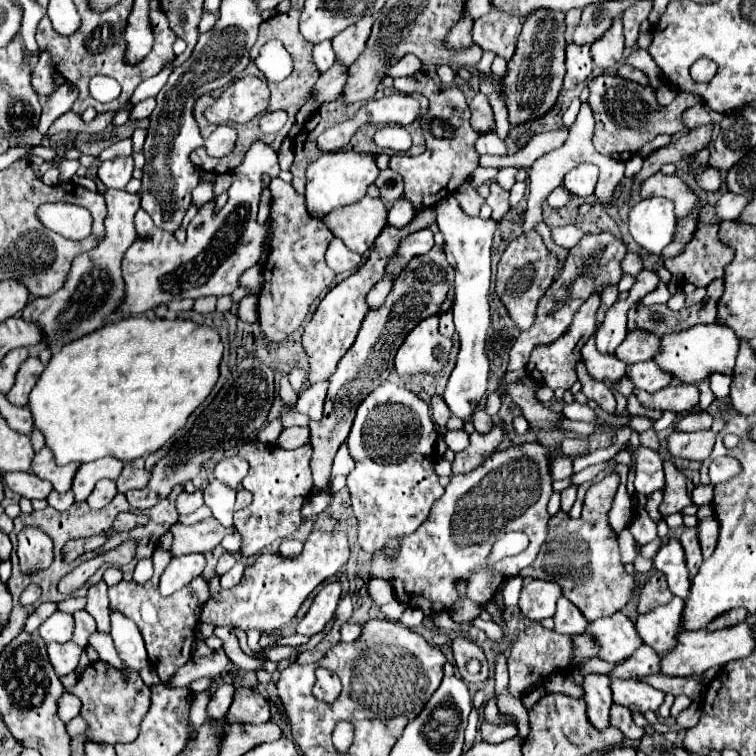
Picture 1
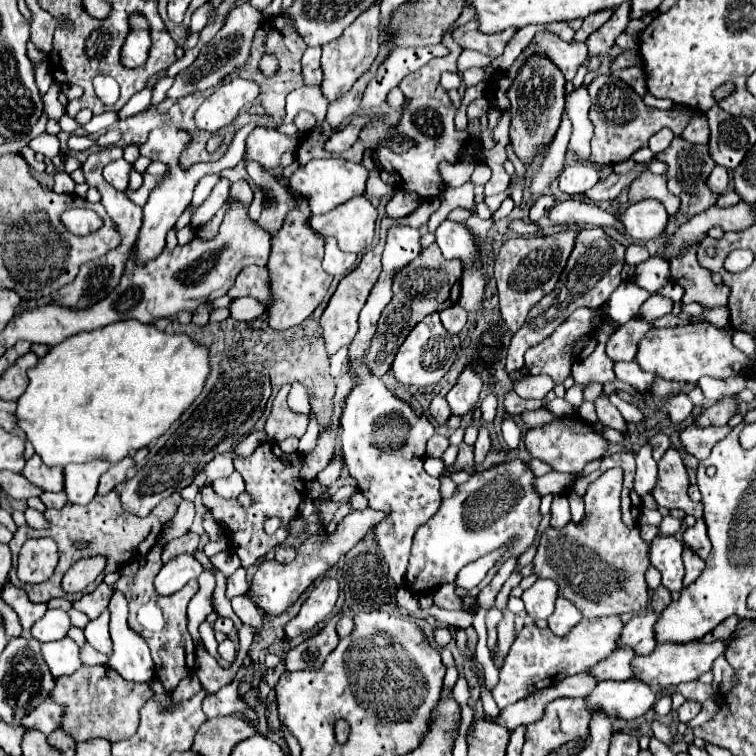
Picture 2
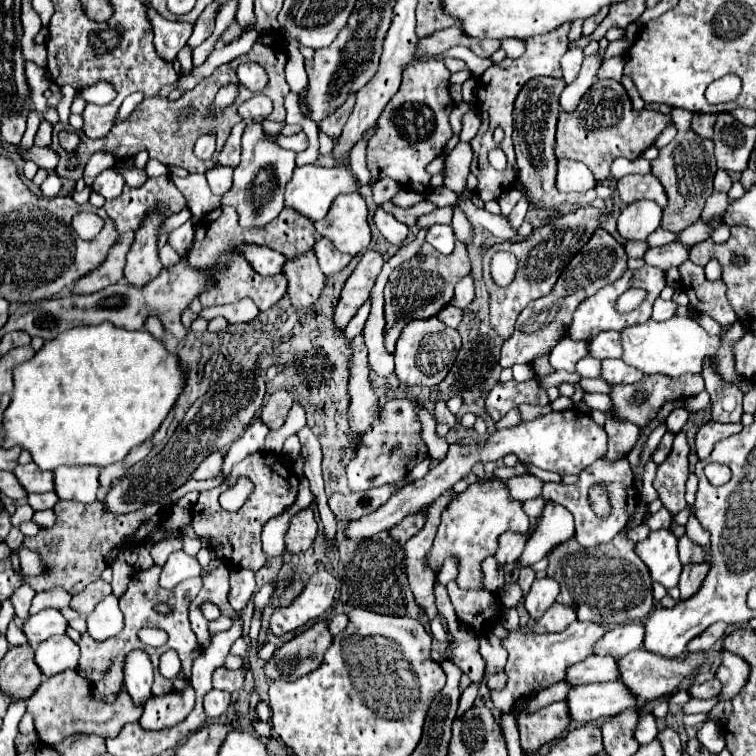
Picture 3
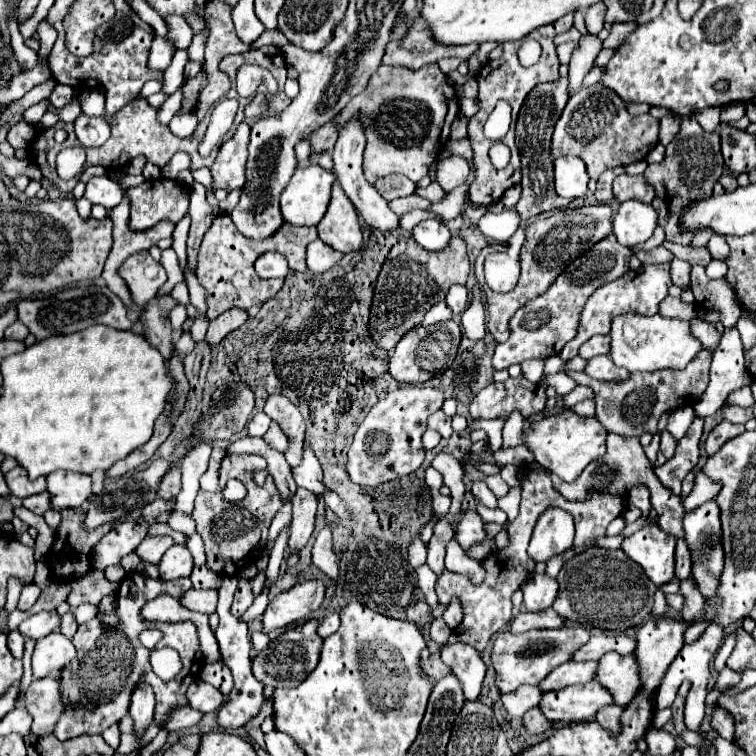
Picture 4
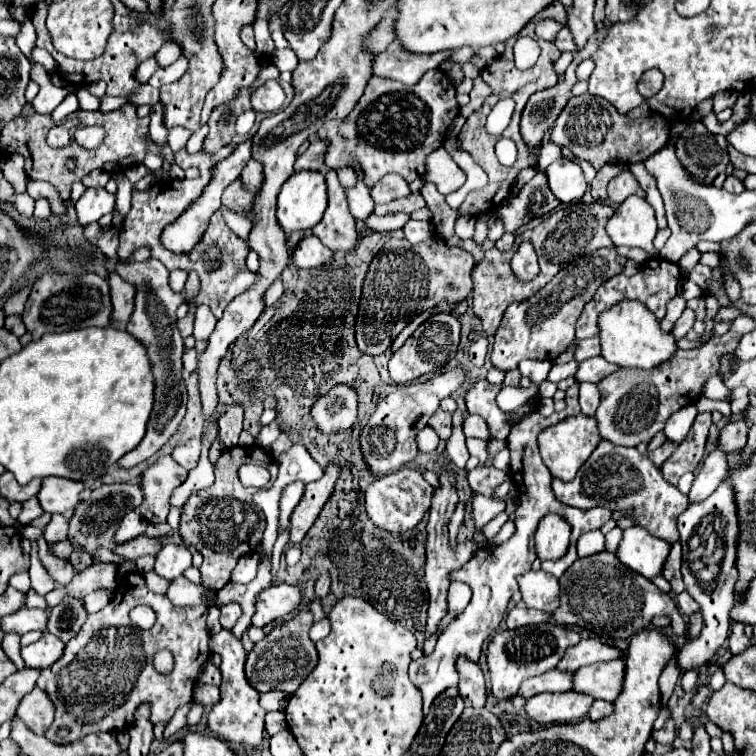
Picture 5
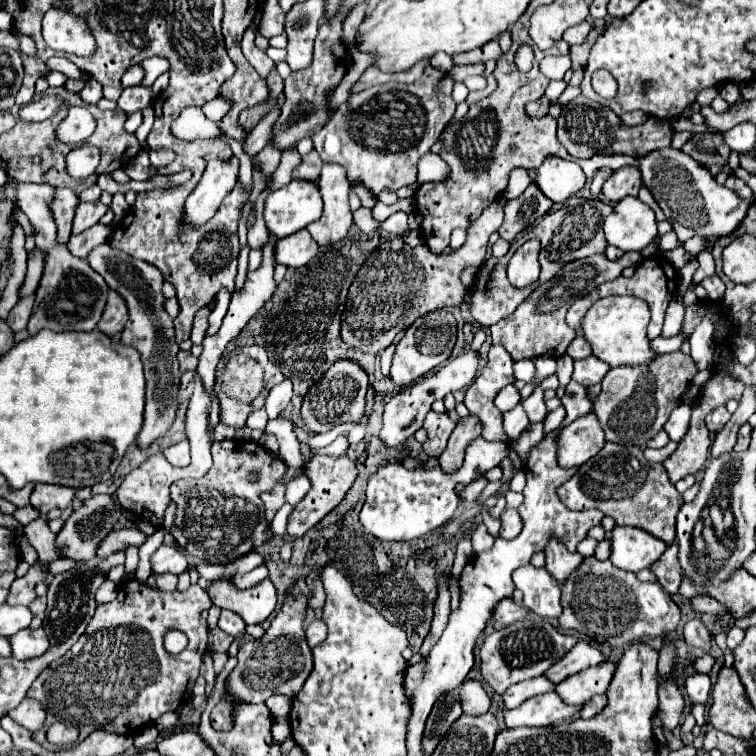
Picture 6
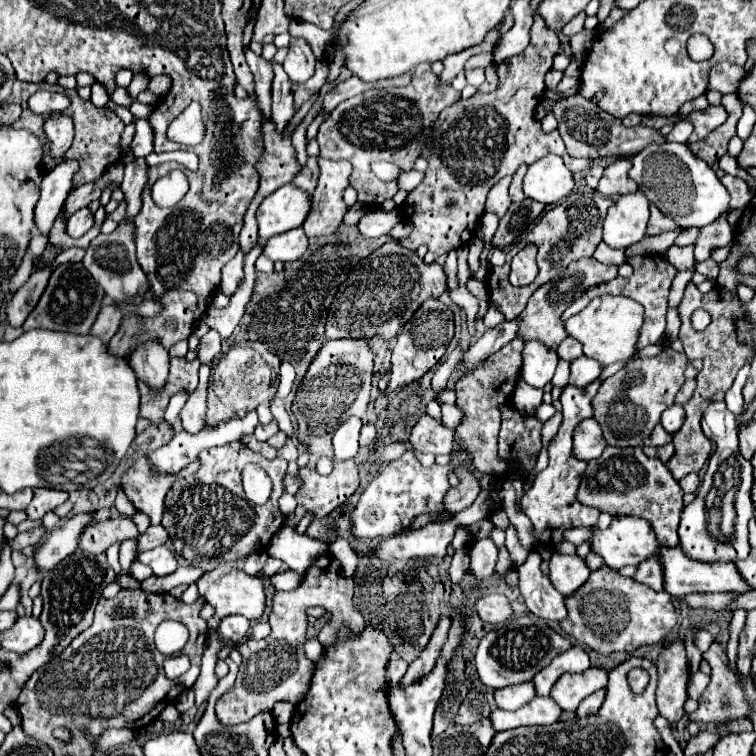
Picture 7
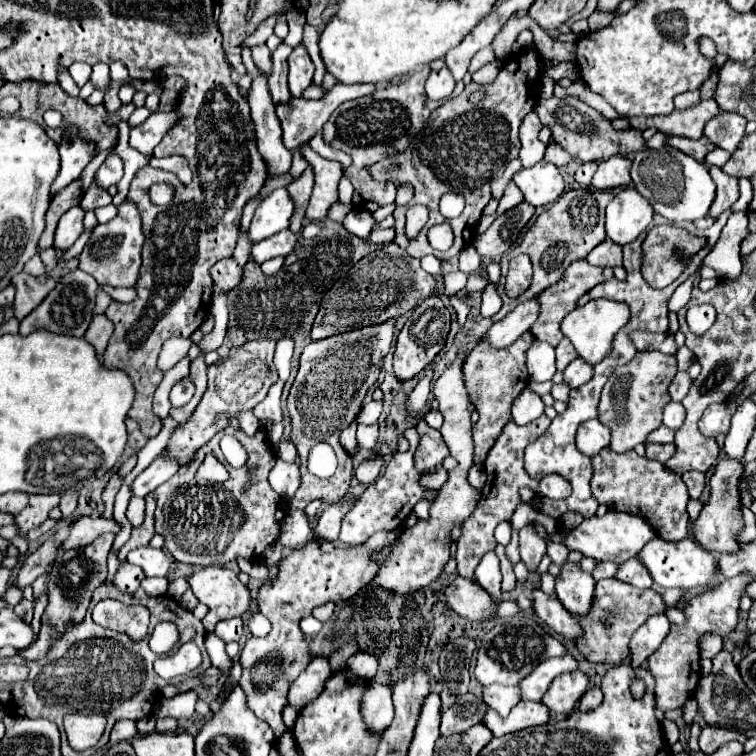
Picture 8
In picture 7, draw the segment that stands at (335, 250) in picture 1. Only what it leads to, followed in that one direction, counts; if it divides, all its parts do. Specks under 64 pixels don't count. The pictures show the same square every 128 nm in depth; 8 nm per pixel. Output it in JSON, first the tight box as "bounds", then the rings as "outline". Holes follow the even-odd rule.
{"bounds":[262,228,308,262],"outline":[[[296,228],[266,240],[262,254],[272,262],[278,262],[278,260],[292,262],[292,260],[298,260],[306,252],[306,248],[308,248],[308,238],[302,228]]]}

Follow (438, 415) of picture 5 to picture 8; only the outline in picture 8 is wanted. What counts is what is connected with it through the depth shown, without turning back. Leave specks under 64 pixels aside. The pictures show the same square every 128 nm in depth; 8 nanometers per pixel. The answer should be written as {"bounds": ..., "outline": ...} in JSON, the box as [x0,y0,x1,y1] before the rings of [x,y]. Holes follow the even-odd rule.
{"bounds":[414,420,448,474],"outline":[[[424,420],[418,424],[418,432],[422,436],[420,446],[414,454],[414,464],[420,474],[428,474],[434,468],[442,464],[442,460],[448,456],[448,446],[442,440],[442,434],[434,428],[430,428]]]}

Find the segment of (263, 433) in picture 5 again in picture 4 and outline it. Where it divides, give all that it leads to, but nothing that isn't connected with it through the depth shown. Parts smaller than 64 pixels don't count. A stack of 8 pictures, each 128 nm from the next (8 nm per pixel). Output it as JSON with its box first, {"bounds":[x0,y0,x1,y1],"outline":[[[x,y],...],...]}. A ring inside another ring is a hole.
{"bounds":[264,422,288,452],"outline":[[[272,422],[272,426],[268,428],[268,432],[264,434],[264,440],[266,440],[266,444],[268,444],[270,448],[274,448],[274,450],[284,452],[284,450],[288,448],[288,438],[286,438],[286,434],[280,430],[280,426],[278,426],[276,422]]]}

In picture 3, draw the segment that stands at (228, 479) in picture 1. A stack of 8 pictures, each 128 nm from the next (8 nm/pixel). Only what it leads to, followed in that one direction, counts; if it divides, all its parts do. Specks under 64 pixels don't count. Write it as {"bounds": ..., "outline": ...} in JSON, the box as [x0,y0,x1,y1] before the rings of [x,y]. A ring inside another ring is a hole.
{"bounds":[192,452,222,480],"outline":[[[212,452],[212,456],[204,458],[200,468],[196,468],[196,472],[192,472],[194,480],[208,480],[214,478],[222,468],[222,454],[220,452]]]}

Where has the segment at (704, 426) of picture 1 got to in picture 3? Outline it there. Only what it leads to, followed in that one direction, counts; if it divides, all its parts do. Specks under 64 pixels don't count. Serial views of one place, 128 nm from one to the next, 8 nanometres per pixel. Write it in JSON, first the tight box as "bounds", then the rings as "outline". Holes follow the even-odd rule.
{"bounds":[704,368,742,422],"outline":[[[704,368],[706,390],[712,398],[712,420],[714,422],[740,422],[742,410],[742,390],[720,380],[712,368]]]}

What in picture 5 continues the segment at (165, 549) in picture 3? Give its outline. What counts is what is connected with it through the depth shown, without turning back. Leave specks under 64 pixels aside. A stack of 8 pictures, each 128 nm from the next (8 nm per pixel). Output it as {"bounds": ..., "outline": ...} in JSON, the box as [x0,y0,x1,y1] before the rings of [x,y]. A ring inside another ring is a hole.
{"bounds":[112,536,162,560],"outline":[[[136,536],[136,540],[130,540],[128,544],[114,544],[112,550],[116,550],[118,556],[136,560],[144,554],[158,554],[162,548],[160,540],[156,538],[148,538],[148,536]]]}

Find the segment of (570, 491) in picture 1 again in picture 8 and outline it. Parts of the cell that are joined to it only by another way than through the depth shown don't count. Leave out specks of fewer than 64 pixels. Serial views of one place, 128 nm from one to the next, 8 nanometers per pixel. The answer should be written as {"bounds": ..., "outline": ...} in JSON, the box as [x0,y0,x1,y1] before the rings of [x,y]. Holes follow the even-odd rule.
{"bounds":[556,564,596,616],"outline":[[[564,564],[562,572],[556,578],[556,594],[562,606],[572,614],[572,616],[586,616],[592,606],[592,596],[594,596],[596,580],[592,574],[582,572],[578,564]]]}

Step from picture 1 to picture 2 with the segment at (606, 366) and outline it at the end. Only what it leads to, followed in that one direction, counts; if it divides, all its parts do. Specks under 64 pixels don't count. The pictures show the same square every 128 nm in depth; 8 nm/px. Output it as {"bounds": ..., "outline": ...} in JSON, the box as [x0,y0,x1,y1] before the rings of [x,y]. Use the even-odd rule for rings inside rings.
{"bounds":[565,384,583,408],"outline":[[[574,384],[565,393],[565,399],[574,407],[578,408],[583,402],[583,384]]]}

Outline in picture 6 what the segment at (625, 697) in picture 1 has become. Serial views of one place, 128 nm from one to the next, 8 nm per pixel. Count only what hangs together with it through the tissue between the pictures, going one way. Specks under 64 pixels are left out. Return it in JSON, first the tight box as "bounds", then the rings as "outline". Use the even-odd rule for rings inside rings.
{"bounds":[504,692,582,728],"outline":[[[546,692],[540,696],[534,696],[520,704],[514,710],[504,712],[504,722],[508,728],[518,726],[556,726],[568,718],[572,718],[576,712],[580,712],[582,706],[568,706],[560,700],[556,692]]]}

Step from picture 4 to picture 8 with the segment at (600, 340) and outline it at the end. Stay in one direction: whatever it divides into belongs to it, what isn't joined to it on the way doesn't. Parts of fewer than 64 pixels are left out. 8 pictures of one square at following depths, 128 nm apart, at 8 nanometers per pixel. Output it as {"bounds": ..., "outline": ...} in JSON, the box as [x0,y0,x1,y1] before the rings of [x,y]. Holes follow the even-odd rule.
{"bounds":[556,338,578,370],"outline":[[[564,338],[558,346],[556,346],[556,370],[564,370],[574,358],[578,358],[578,352],[574,350],[572,342],[568,338]]]}

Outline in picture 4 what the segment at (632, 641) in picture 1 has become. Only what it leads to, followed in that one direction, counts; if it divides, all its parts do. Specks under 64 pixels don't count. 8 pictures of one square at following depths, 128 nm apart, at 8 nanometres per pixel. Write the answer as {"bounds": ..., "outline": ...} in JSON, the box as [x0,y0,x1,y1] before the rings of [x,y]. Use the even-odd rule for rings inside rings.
{"bounds":[492,624,590,694],"outline":[[[568,624],[556,630],[528,630],[522,634],[510,634],[500,632],[494,638],[492,644],[492,666],[496,670],[496,686],[500,694],[514,692],[522,684],[532,684],[536,686],[540,680],[544,680],[556,666],[568,662],[582,644],[586,644],[590,638],[588,630],[584,626]]]}

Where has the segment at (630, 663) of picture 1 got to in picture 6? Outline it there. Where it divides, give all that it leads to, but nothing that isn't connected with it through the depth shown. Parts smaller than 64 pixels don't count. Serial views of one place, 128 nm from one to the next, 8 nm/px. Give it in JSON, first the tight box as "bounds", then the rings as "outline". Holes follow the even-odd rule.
{"bounds":[502,676,554,708],"outline":[[[538,676],[538,678],[532,678],[532,680],[524,680],[520,684],[514,684],[512,688],[508,688],[508,692],[502,694],[502,700],[504,700],[506,708],[516,708],[524,700],[538,696],[538,694],[544,694],[544,692],[552,692],[552,690],[554,690],[552,682],[546,680],[544,676]]]}

